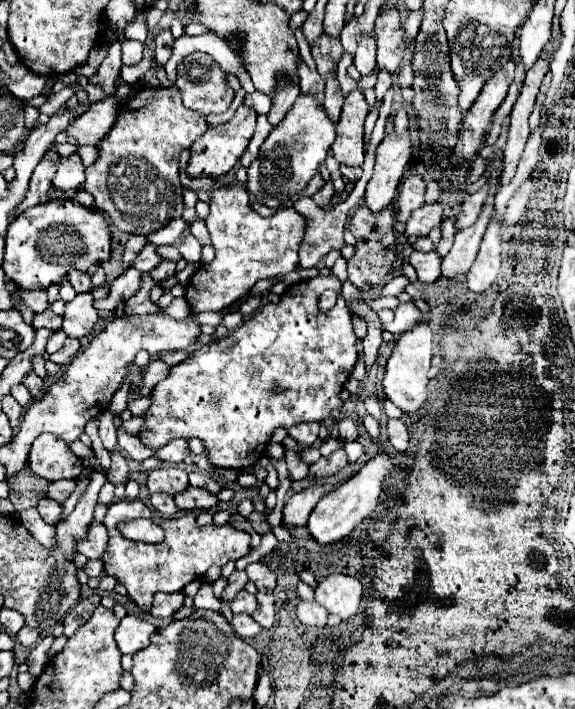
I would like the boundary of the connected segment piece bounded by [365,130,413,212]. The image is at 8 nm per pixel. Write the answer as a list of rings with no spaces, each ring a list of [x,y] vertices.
[[[405,130],[401,136],[387,134],[377,148],[377,164],[373,178],[365,190],[365,202],[371,212],[383,210],[389,200],[397,196],[397,184],[401,182],[407,166],[411,164],[411,134]]]

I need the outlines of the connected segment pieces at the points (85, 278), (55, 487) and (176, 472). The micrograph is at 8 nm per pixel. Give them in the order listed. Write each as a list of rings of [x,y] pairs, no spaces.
[[[73,268],[73,272],[69,272],[69,278],[71,278],[71,286],[75,288],[75,292],[89,292],[91,290],[89,272],[77,272],[77,268]]]
[[[61,480],[61,482],[53,482],[47,490],[47,496],[57,500],[57,502],[65,502],[69,498],[69,494],[75,490],[77,480]]]
[[[159,468],[153,470],[147,478],[149,492],[169,492],[175,494],[189,486],[187,472],[183,468]]]

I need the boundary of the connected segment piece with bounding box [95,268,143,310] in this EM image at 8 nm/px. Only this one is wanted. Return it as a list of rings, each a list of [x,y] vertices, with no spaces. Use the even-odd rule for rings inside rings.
[[[135,268],[127,270],[123,276],[119,276],[113,282],[111,292],[109,292],[109,296],[105,300],[95,300],[97,308],[99,310],[117,310],[117,306],[121,302],[135,296],[135,292],[141,288],[141,276],[143,276],[143,272],[137,272]]]

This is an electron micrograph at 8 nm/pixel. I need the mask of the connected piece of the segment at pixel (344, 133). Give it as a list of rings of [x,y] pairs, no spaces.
[[[353,90],[343,104],[343,112],[337,124],[337,138],[331,144],[333,156],[345,166],[361,166],[365,160],[365,118],[369,104],[359,90]]]

